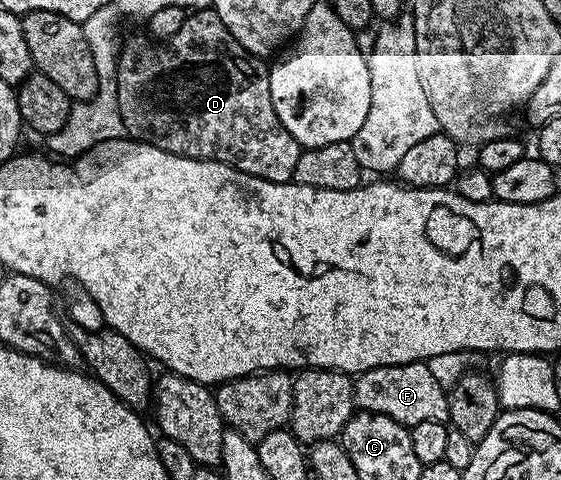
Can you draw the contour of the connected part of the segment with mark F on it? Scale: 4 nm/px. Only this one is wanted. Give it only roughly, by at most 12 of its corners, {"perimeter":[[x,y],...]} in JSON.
{"perimeter":[[426,361],[374,367],[354,381],[360,411],[408,428],[448,421]]}

